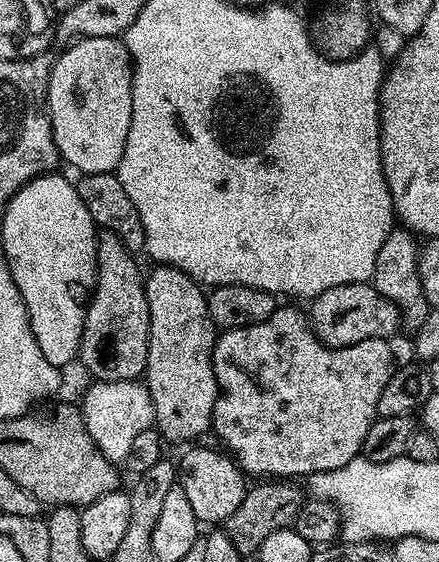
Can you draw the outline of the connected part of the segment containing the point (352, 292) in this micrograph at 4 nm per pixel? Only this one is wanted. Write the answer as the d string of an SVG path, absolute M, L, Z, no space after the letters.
M367 282L342 284L338 288L330 288L311 299L310 306L312 333L325 346L349 346L375 338L388 340L393 337L391 334L396 329L399 331L402 326L399 308Z

